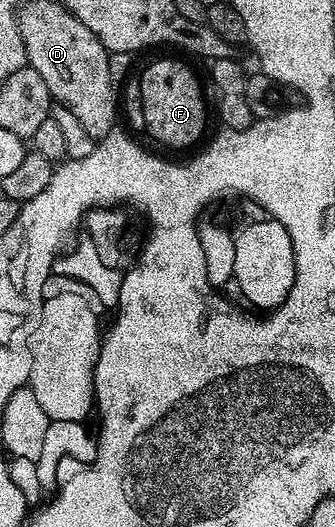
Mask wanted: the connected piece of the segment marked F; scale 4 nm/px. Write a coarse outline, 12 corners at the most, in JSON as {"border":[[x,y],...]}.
{"border":[[187,63],[142,72],[141,118],[173,150],[206,137],[205,94]]}

